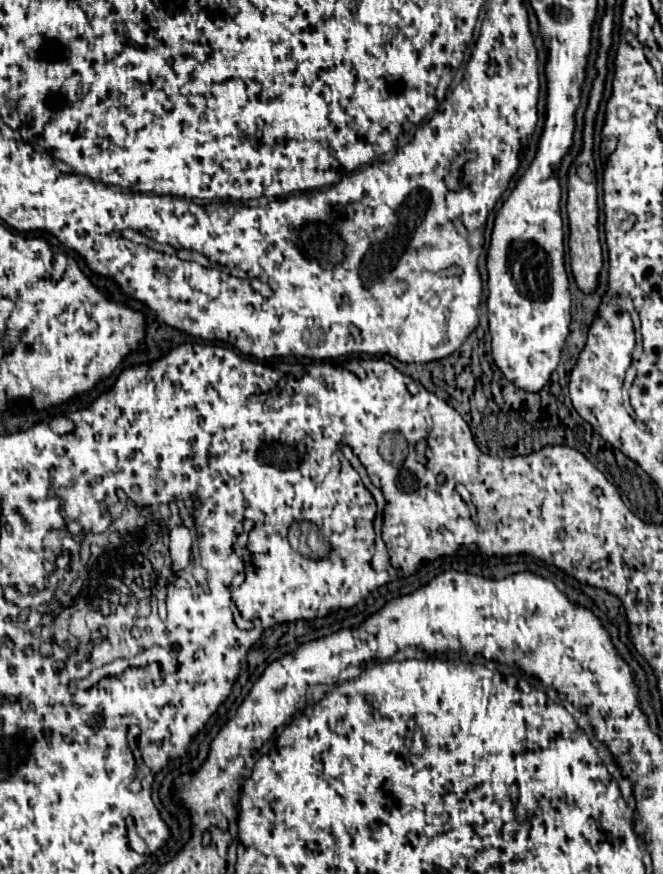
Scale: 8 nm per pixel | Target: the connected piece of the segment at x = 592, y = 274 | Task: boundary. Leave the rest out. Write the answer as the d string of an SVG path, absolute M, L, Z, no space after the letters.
M577 165L569 170L569 252L571 252L571 270L573 278L583 294L593 294L599 286L599 272L603 270L603 250L599 244L599 206L597 206L597 186L585 182L577 174Z

